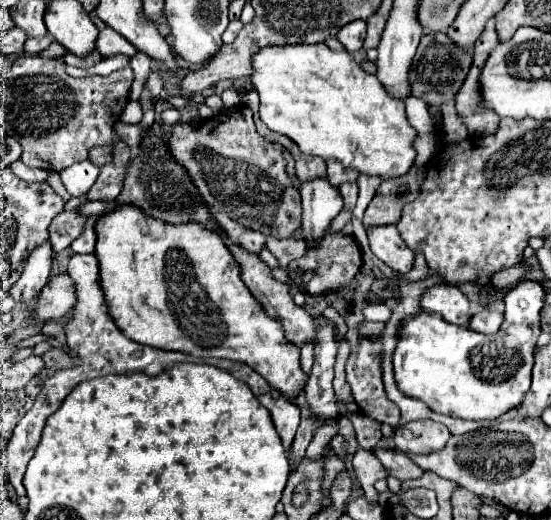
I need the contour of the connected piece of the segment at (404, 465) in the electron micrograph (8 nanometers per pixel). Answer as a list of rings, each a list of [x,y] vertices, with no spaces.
[[[375,448],[373,454],[381,460],[385,470],[389,472],[389,476],[395,476],[397,480],[411,480],[411,478],[419,478],[423,474],[423,470],[419,466],[415,466],[415,462],[411,462],[411,458],[407,458],[401,452]]]

